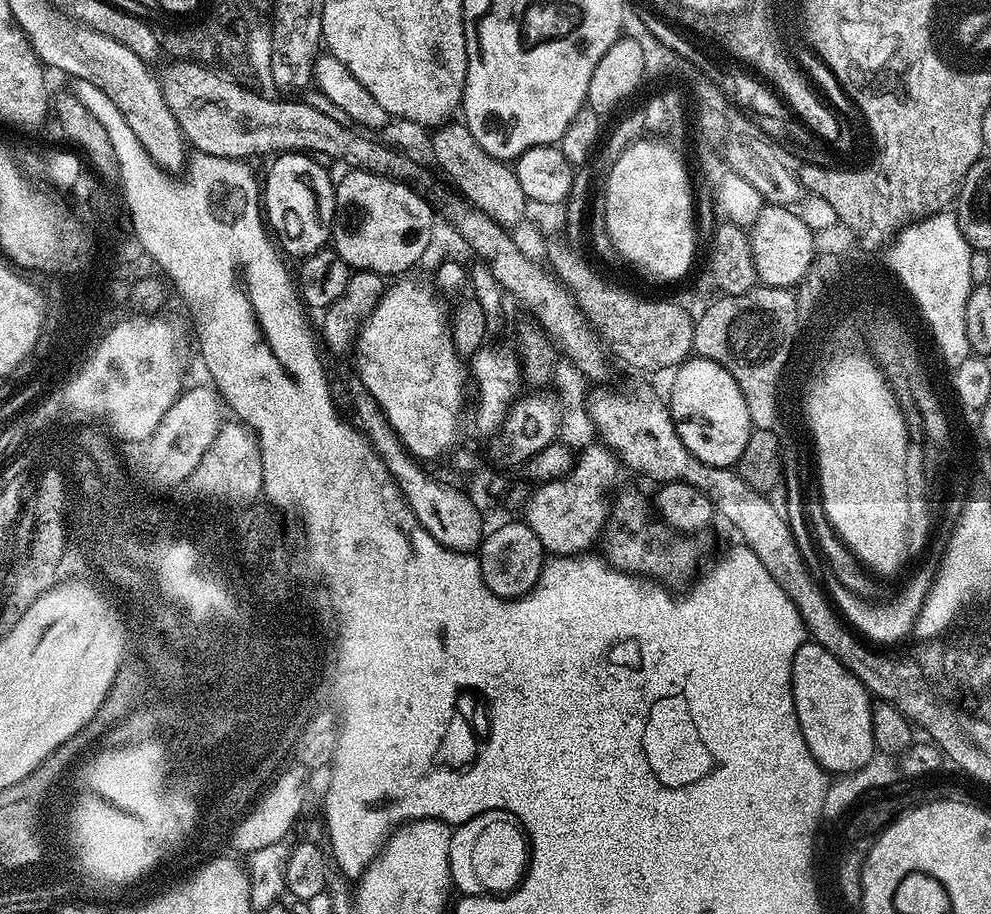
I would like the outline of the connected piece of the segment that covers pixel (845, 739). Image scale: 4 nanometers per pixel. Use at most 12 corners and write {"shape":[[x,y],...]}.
{"shape":[[830,650],[792,663],[802,738],[825,772],[877,755],[873,697]]}

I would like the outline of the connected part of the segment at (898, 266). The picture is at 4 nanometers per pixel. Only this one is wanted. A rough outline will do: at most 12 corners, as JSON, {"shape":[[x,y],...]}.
{"shape":[[951,211],[905,224],[888,268],[949,366],[973,355],[974,251]]}

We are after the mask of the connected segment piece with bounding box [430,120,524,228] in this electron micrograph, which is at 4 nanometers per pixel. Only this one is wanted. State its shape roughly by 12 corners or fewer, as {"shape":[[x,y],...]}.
{"shape":[[461,121],[431,133],[435,165],[507,228],[524,199],[515,169]]}

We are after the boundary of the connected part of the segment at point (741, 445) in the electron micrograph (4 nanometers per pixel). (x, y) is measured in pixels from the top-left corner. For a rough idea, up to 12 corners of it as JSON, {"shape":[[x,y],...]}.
{"shape":[[693,355],[666,407],[702,462],[732,468],[753,427],[738,382]]}

